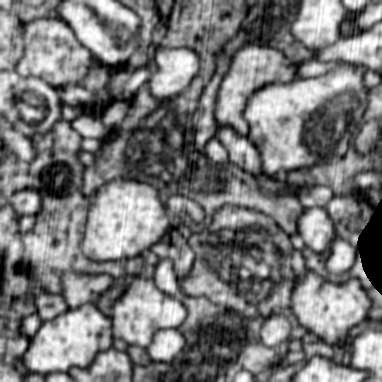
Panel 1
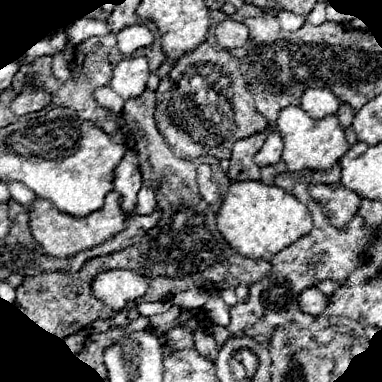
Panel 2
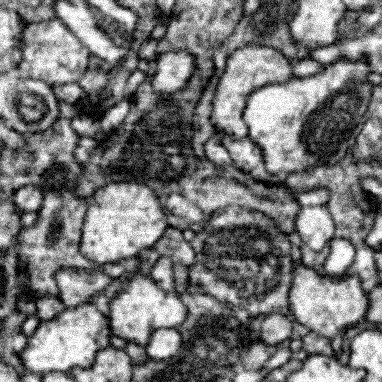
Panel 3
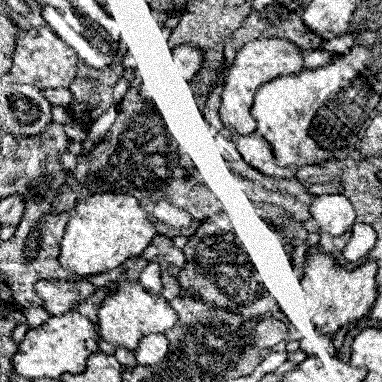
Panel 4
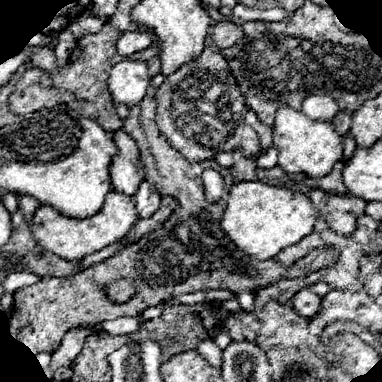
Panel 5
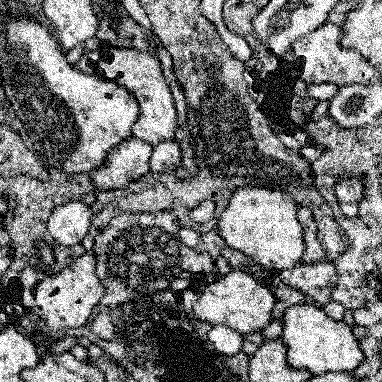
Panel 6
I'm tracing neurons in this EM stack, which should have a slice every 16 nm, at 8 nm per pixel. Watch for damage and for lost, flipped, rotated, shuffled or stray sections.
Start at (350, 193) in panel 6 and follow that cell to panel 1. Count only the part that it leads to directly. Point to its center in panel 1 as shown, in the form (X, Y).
(27, 203)

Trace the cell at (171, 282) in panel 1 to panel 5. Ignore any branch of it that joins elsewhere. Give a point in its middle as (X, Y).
(267, 157)

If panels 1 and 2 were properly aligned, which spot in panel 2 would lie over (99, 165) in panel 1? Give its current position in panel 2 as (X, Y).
(237, 275)

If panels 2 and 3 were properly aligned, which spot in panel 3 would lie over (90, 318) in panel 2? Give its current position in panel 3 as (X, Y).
(171, 30)

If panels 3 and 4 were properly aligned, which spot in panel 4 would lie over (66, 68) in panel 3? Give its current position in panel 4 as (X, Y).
(57, 74)

